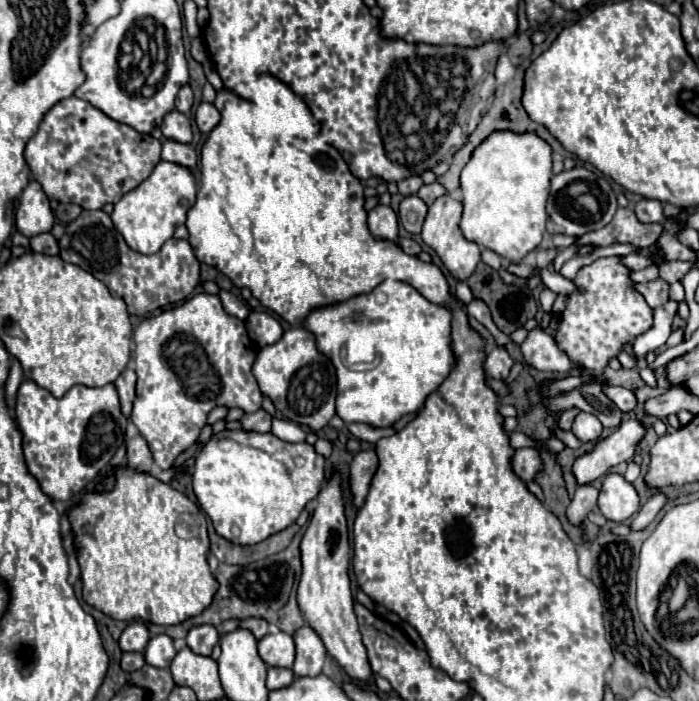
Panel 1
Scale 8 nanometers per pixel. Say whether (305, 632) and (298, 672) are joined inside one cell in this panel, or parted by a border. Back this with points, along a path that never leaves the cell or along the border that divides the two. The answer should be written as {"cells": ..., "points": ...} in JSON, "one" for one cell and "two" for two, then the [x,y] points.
{"cells":"one","points":[[300,652]]}

